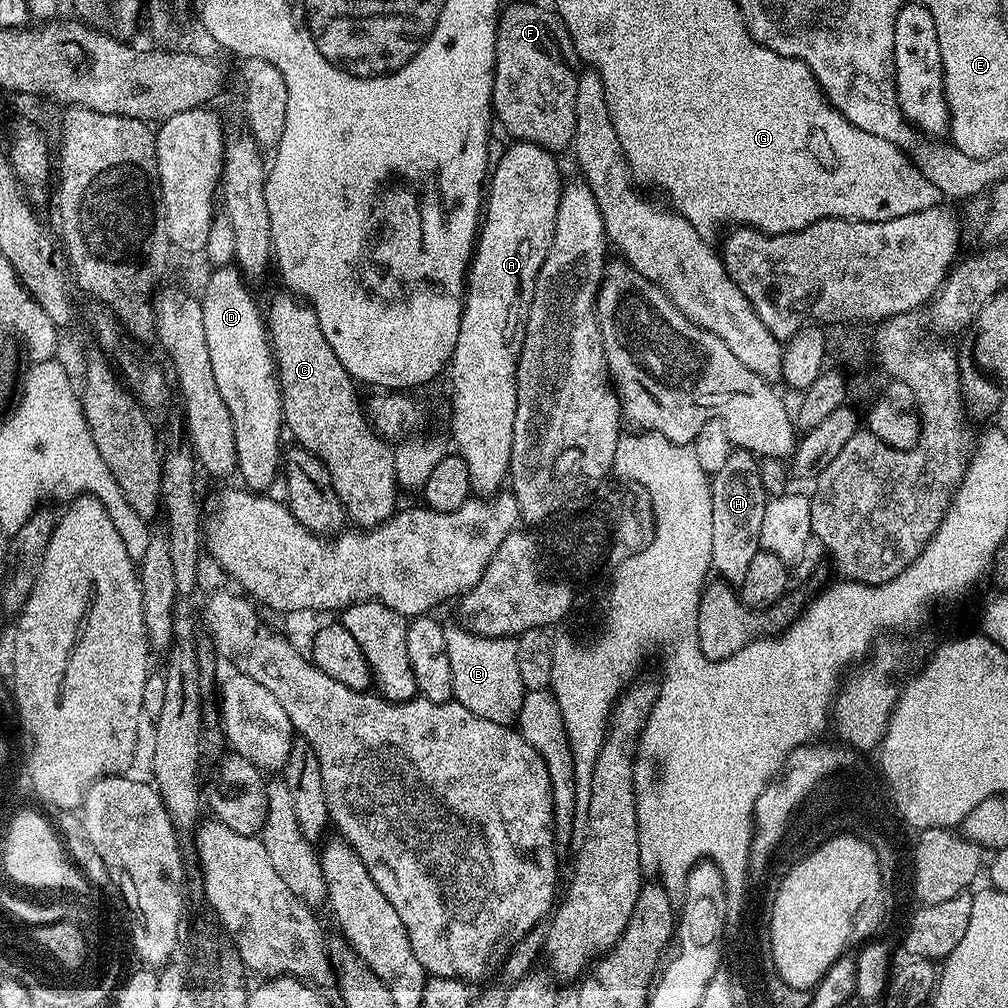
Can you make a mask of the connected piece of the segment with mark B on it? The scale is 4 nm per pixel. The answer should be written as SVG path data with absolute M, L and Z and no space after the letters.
M463 626L445 627L446 634L446 654L450 654L450 675L454 678L454 690L452 695L455 703L466 706L478 718L493 720L499 724L510 721L517 715L522 706L526 693L522 686L522 678L518 678L518 646L511 636L499 636L490 638L489 636L479 636L473 632L468 632Z

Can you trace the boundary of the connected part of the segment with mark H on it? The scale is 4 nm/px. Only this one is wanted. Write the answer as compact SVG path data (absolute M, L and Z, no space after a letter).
M733 449L722 470L710 480L712 568L723 581L739 586L754 554L760 551L760 536L768 495L762 486L755 453Z

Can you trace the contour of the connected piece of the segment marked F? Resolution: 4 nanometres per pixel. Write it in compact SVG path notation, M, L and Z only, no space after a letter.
M512 4L503 9L498 17L496 25L496 69L492 75L492 111L495 119L510 136L509 139L523 143L538 143L548 151L557 151L558 134L560 137L569 139L576 130L576 102L577 102L577 78L580 73L580 59L576 52L574 42L566 30L566 26L560 21L559 16L551 7L539 8L536 4Z

